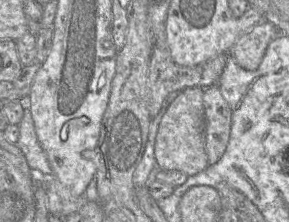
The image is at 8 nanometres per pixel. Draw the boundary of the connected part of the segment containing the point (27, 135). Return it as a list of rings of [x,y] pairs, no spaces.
[[[26,96],[20,98],[19,102],[24,113],[21,121],[17,125],[19,129],[19,137],[16,145],[23,153],[32,172],[52,174],[47,156],[42,149],[35,133],[34,124],[30,113],[29,97]]]

